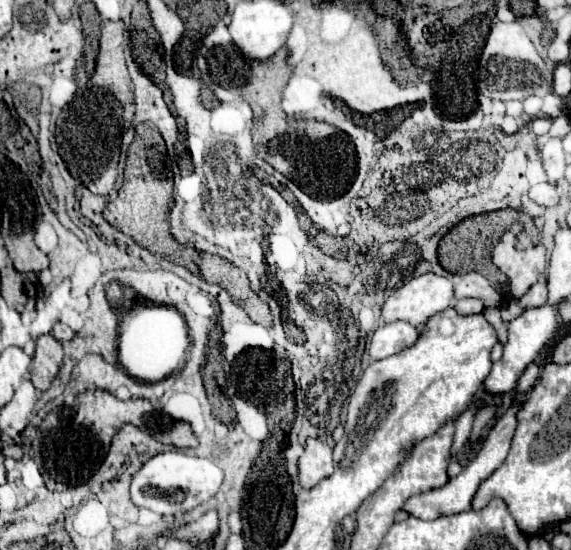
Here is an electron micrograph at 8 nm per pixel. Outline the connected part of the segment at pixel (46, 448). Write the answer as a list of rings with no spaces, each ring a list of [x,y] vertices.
[[[90,390],[78,394],[72,406],[64,406],[58,412],[50,412],[42,426],[38,428],[40,442],[32,452],[38,468],[44,476],[44,482],[50,490],[66,490],[70,486],[80,486],[92,478],[92,474],[100,468],[110,448],[110,440],[114,438],[116,430],[126,424],[134,424],[154,436],[162,444],[170,444],[176,448],[196,448],[198,440],[188,422],[174,420],[172,416],[156,410],[150,400],[136,398],[136,400],[118,400],[114,394],[106,390]]]

